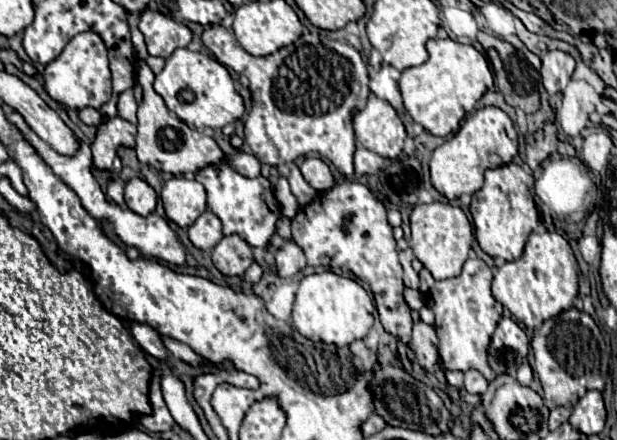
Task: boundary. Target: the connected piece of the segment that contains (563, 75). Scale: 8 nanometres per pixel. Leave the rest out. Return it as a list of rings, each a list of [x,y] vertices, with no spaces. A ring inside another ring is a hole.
[[[549,51],[543,57],[543,67],[541,67],[541,79],[543,86],[549,95],[563,91],[567,81],[571,79],[571,73],[575,69],[575,59],[563,51]]]

